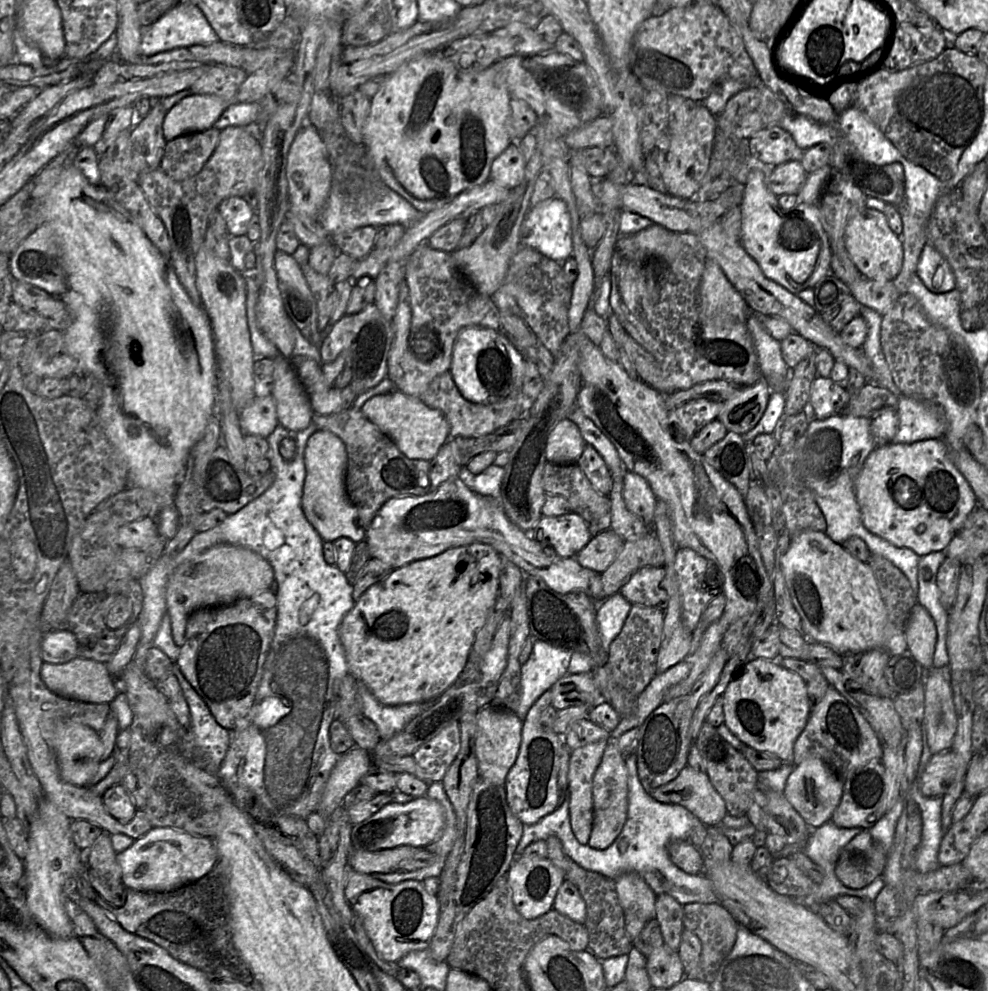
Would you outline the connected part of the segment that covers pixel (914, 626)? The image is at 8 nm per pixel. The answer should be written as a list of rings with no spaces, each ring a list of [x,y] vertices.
[[[916,604],[905,628],[907,648],[924,670],[933,667],[933,654],[936,644],[936,628],[929,612]]]

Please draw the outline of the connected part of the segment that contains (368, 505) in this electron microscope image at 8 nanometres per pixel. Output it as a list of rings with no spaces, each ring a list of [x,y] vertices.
[[[349,407],[332,415],[313,415],[318,430],[327,430],[344,442],[347,451],[345,485],[347,494],[357,508],[363,527],[367,530],[382,506],[390,499],[422,496],[431,490],[430,461],[410,459],[361,410]]]

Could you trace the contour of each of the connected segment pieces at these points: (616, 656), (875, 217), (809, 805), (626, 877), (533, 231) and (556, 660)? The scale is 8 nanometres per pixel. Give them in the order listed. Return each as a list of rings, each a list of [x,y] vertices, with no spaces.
[[[633,604],[618,636],[608,649],[608,662],[616,683],[634,695],[640,695],[656,675],[656,666],[663,640],[662,610]]]
[[[866,207],[853,216],[846,224],[843,240],[850,259],[863,277],[886,283],[893,281],[900,273],[903,265],[902,242],[890,229],[881,211]]]
[[[807,758],[795,766],[783,794],[808,825],[820,827],[831,820],[841,801],[843,789],[844,781],[828,764],[819,758]]]
[[[635,872],[623,873],[615,879],[616,892],[624,912],[635,913],[647,921],[655,918],[657,895]]]
[[[554,197],[531,207],[521,225],[521,246],[531,247],[546,257],[562,262],[572,255],[572,227],[567,204],[560,198]]]
[[[534,640],[529,659],[521,665],[520,698],[515,714],[523,721],[533,703],[567,674],[572,653]]]

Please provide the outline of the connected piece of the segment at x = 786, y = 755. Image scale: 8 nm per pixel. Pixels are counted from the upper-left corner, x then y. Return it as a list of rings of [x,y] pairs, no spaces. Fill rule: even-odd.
[[[751,658],[741,676],[731,682],[724,695],[724,724],[746,745],[762,752],[775,754],[783,763],[794,764],[794,745],[808,722],[812,704],[806,681],[797,673],[782,667],[777,661]]]

